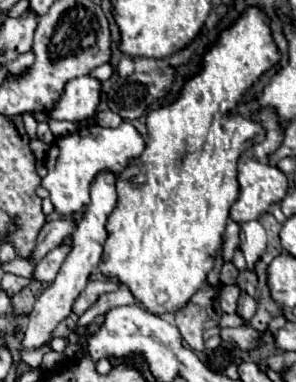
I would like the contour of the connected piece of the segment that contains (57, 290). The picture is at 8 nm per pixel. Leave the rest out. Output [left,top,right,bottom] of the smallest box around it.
[22,173,116,351]

